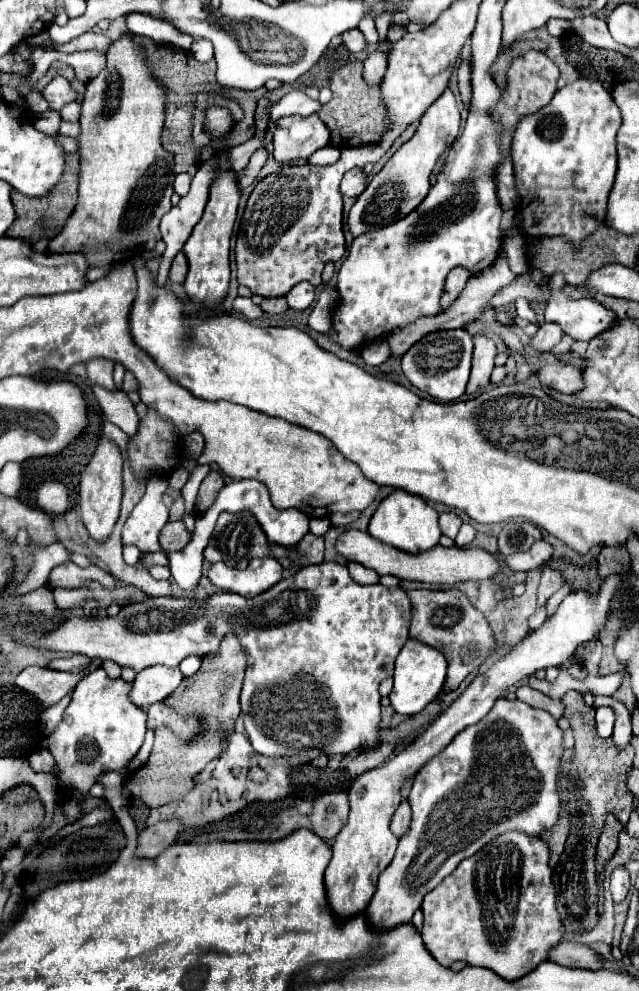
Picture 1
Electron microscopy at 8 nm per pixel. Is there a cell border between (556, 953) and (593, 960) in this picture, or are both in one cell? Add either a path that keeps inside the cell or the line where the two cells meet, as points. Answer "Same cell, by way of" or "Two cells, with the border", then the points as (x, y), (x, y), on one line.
Same cell, by way of (575, 953)

